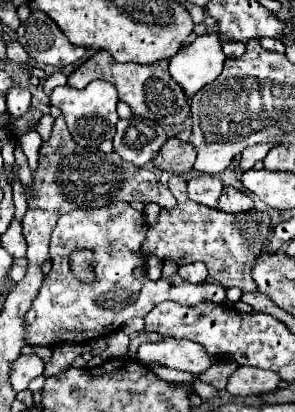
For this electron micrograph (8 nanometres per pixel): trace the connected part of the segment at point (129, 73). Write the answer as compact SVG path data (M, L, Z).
M101 50L93 54L87 62L83 62L75 72L69 74L69 86L75 86L81 90L91 80L97 80L97 78L107 80L117 88L119 100L127 102L131 110L141 118L155 120L157 124L181 124L183 120L189 118L189 98L185 96L183 88L169 76L167 66L169 66L169 60L159 60L157 64L135 64L135 62L119 64L109 52Z

